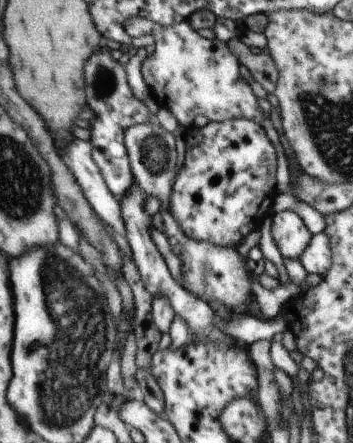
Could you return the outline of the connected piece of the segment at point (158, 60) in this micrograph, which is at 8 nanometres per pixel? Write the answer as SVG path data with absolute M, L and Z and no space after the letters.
M187 20L169 27L156 23L154 29L155 50L143 60L140 72L148 89L163 97L180 125L193 126L197 115L205 116L210 122L249 119L261 125L265 120L263 111L253 89L239 74L241 63L227 43L203 38Z

